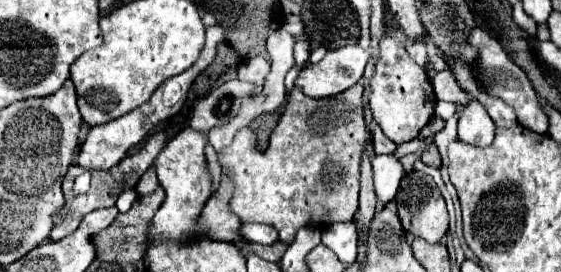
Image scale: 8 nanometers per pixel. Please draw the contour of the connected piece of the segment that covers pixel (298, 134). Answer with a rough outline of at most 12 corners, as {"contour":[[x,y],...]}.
{"contour":[[358,83],[298,87],[248,159],[218,153],[244,223],[352,221],[366,147]]}

